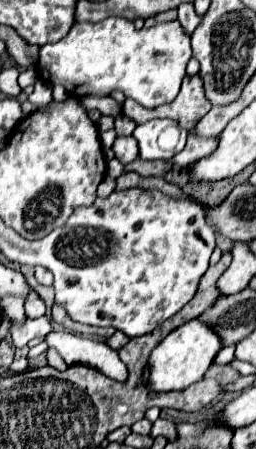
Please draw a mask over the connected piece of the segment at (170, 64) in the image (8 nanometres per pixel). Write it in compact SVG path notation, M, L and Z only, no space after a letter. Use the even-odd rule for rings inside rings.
M111 16L95 24L75 24L61 42L45 44L39 52L37 72L41 80L65 86L71 96L105 98L121 90L141 106L157 108L179 94L191 56L191 36L179 26L179 20L137 30L131 20Z

